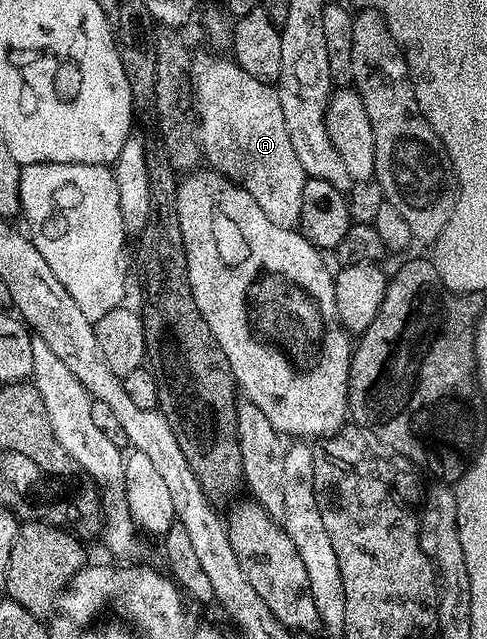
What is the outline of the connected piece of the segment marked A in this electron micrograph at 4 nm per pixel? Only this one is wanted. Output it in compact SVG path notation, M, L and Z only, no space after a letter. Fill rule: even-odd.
M195 53L190 60L190 84L194 91L194 109L198 115L198 141L202 144L202 157L209 169L229 178L260 208L272 224L289 230L297 227L300 220L300 200L304 200L306 173L296 160L292 140L288 140L288 128L284 128L284 112L280 108L280 96L271 83L261 82L229 57L217 58L214 54Z

